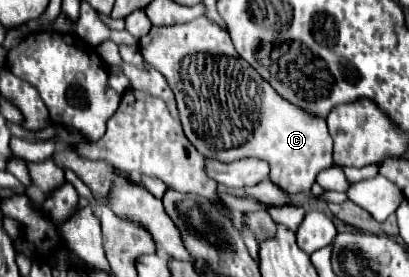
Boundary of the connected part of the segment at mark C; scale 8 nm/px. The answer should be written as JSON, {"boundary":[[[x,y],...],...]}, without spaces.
{"boundary":[[[199,17],[185,25],[151,27],[151,31],[141,39],[139,49],[145,61],[167,79],[177,99],[179,119],[185,135],[207,159],[217,159],[223,163],[243,157],[265,159],[271,165],[271,181],[293,195],[309,191],[317,173],[333,165],[333,141],[325,119],[315,117],[313,113],[307,113],[305,109],[299,109],[297,105],[291,105],[291,101],[279,97],[279,93],[275,93],[275,89],[271,89],[271,85],[237,55],[229,33],[219,29],[215,21]]]}

